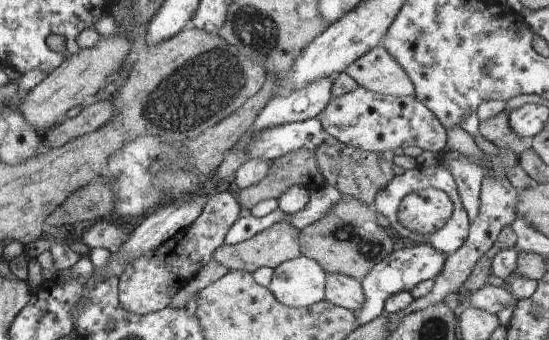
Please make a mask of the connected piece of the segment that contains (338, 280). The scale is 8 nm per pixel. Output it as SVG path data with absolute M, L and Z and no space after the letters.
M330 273L325 300L356 313L364 305L364 293L360 281L346 275Z

